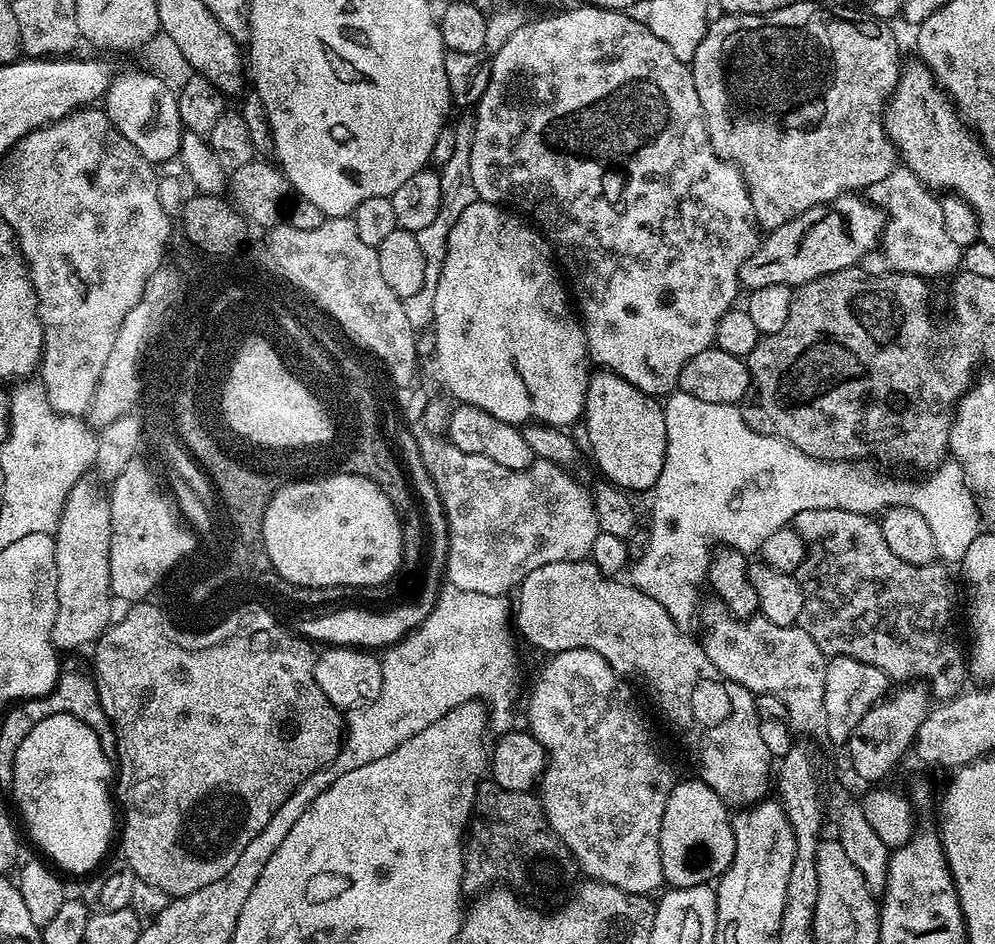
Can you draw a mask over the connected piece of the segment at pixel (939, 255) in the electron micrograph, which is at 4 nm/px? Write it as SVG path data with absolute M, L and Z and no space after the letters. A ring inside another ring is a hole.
M897 166L889 176L882 178L882 182L867 189L867 199L886 217L882 251L888 259L889 269L933 278L947 277L961 267L962 249L950 234L946 234L944 205L931 195L935 196L907 166Z

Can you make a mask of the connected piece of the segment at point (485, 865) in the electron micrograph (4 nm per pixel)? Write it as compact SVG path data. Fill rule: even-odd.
M491 782L477 784L464 851L465 893L480 894L504 885L520 890L527 880L532 884L556 884L570 879L575 872L576 859L554 834L539 795L506 790Z

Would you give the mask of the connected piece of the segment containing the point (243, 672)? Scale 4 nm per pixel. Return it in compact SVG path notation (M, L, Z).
M133 603L122 622L111 625L94 645L96 653L92 656L91 667L102 706L113 724L117 736L118 800L124 803L124 860L126 867L142 882L166 890L169 898L189 896L210 882L218 882L238 862L242 850L258 838L262 826L274 818L274 810L294 794L294 790L310 774L322 770L340 752L341 743L346 735L346 716L341 709L335 708L322 694L318 682L314 682L314 662L317 653L312 652L313 645L305 637L280 625L276 616L269 619L264 612L249 610L232 616L224 627L211 635L181 635L168 624L167 620L155 608L141 607Z

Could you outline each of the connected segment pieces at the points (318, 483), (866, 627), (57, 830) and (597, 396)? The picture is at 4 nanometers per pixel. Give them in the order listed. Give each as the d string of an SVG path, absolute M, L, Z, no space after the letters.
M328 474L323 478L301 478L293 479L287 484L282 484L269 499L265 508L264 517L261 520L261 536L264 539L264 550L268 555L267 563L276 567L276 572L284 580L290 580L300 588L329 588L338 586L345 590L352 588L376 588L384 584L400 566L405 563L403 558L403 536L399 520L396 517L394 506L386 493L374 482L365 477L355 475Z
M837 508L802 510L802 514L792 519L791 527L802 534L806 546L802 566L794 574L802 586L804 599L798 627L814 638L825 657L845 656L866 662L866 666L882 670L893 681L900 680L896 682L923 682L940 702L952 700L965 691L964 680L969 679L969 671L965 645L960 645L961 633L960 636L956 633L958 584L952 581L943 563L914 566L902 562L886 546L879 523L867 512Z
M54 714L45 720L37 720L29 727L26 738L22 738L22 746L18 746L18 754L14 758L10 792L12 796L16 795L20 816L33 842L49 856L47 859L57 869L88 874L107 854L108 843L112 840L112 800L114 804L113 789L112 792L108 789L111 780L113 783L113 761L102 752L98 734L94 734L94 730L86 726L85 722L78 722L78 718L68 714Z
M596 370L588 377L586 402L582 425L588 431L588 444L592 447L592 456L600 467L599 474L605 481L624 490L628 494L634 492L647 493L655 488L662 474L662 466L666 462L666 418L661 401L655 396L648 396L638 386L630 386L626 378L607 370Z

